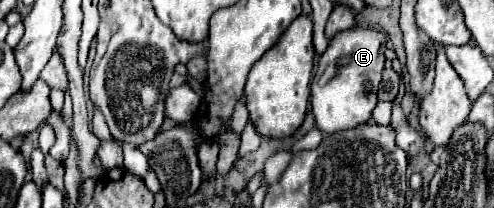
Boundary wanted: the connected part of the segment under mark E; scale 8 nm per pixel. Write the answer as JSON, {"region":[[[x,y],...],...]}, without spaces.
{"region":[[[354,26],[350,30],[342,30],[330,40],[328,50],[320,56],[318,70],[312,80],[312,114],[316,118],[316,126],[326,132],[340,132],[348,128],[356,128],[358,124],[366,124],[376,106],[376,92],[384,70],[384,50],[388,38],[374,28]]]}

